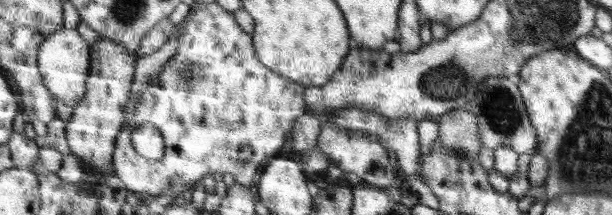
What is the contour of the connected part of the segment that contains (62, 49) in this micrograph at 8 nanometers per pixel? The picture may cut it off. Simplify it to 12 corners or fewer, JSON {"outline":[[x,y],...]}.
{"outline":[[75,24],[42,45],[39,65],[58,101],[86,95],[91,45]]}

